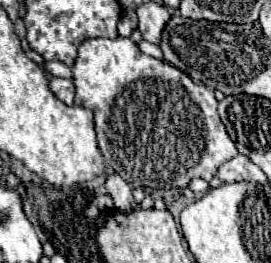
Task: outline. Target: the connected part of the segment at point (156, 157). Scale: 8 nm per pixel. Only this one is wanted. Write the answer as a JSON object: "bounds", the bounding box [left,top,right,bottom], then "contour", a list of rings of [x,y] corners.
{"bounds":[72,39,238,187],"contour":[[[86,39],[72,65],[76,103],[92,109],[98,147],[106,163],[132,187],[188,187],[194,177],[210,181],[218,167],[238,155],[218,117],[214,91],[194,83],[166,61],[144,55],[132,39]]]}

